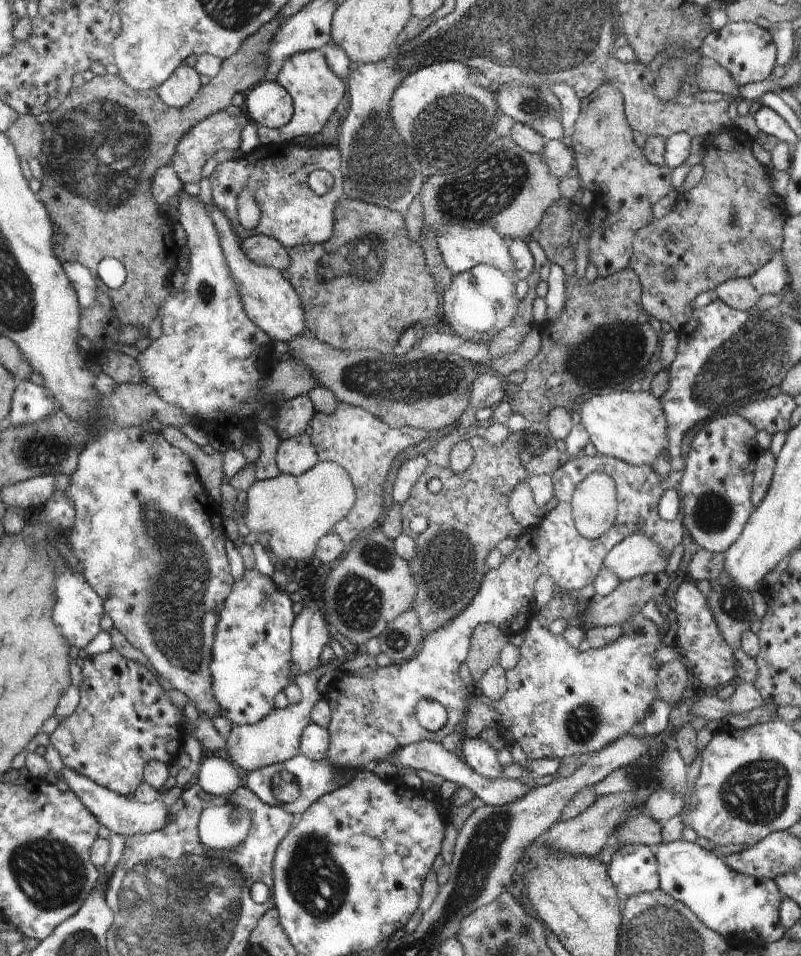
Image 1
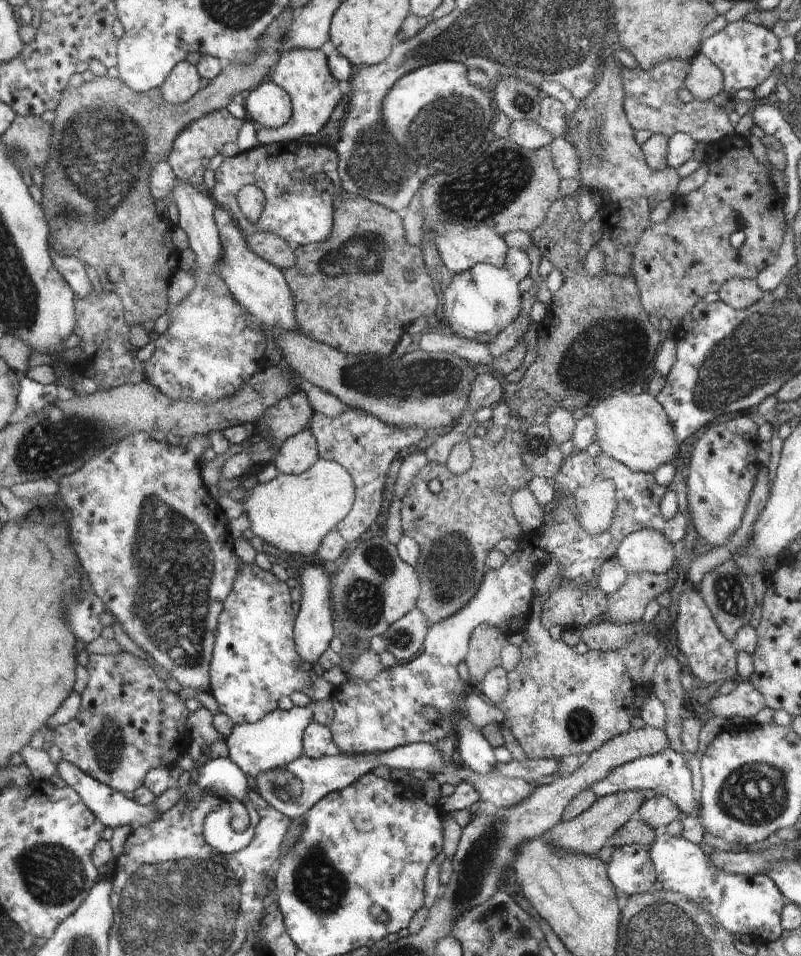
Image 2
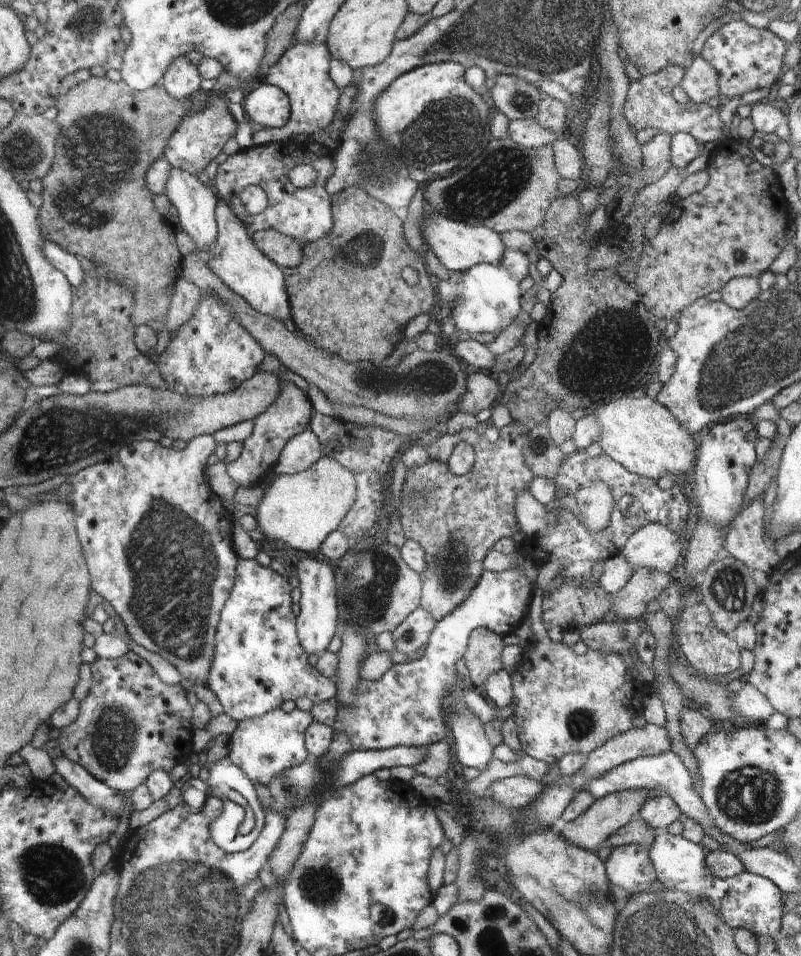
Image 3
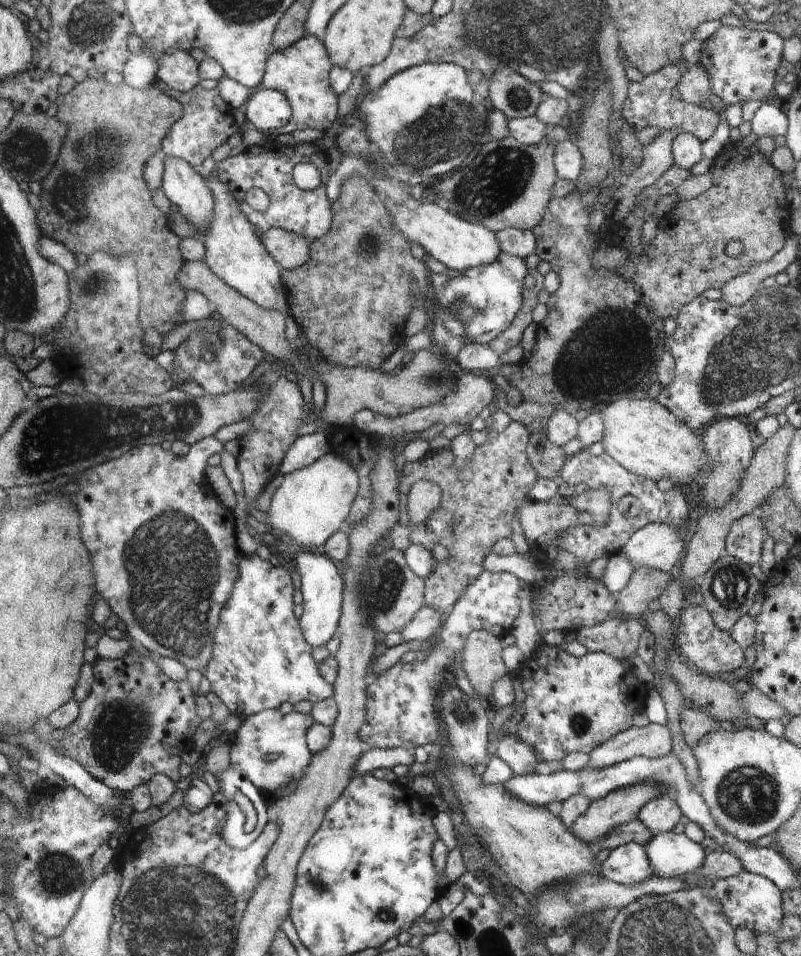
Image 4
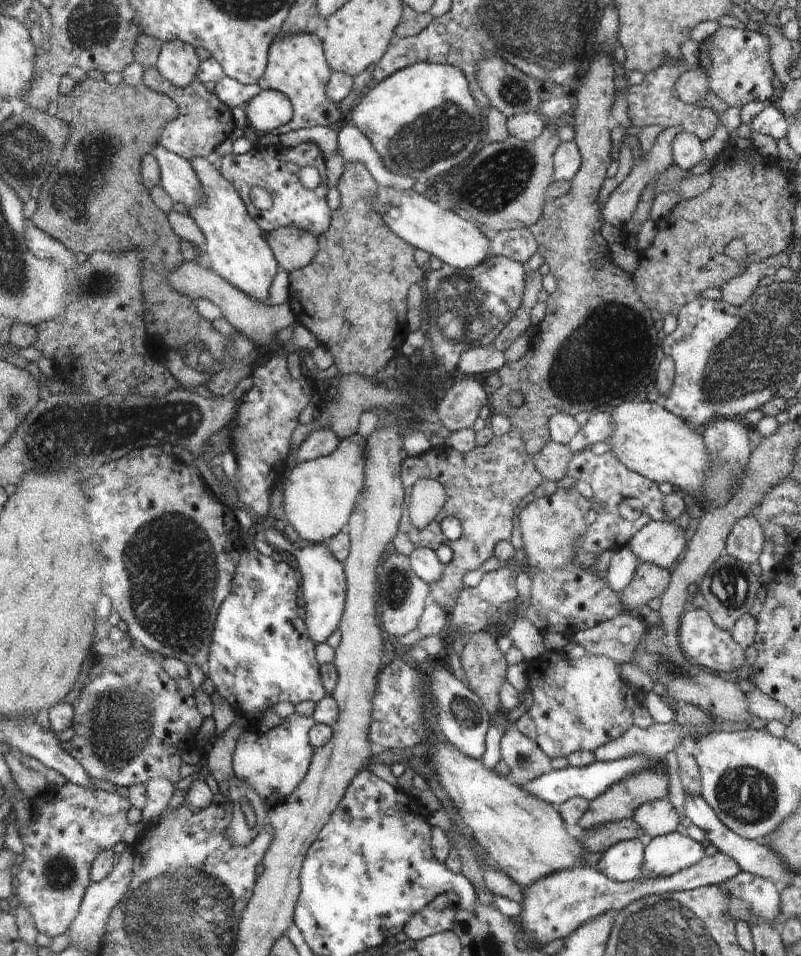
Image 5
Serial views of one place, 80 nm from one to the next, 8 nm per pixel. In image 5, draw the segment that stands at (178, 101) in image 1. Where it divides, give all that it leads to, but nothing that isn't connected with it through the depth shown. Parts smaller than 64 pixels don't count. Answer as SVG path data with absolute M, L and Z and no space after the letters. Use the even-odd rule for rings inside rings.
M180 40L163 42L157 59L158 73L176 88L189 87L197 78L198 56L190 44Z

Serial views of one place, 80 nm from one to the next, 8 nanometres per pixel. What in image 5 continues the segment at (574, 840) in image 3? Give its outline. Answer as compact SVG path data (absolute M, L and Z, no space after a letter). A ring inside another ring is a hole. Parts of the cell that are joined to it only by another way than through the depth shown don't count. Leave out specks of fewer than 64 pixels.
M658 766L656 770L647 769L640 773L628 776L616 785L610 786L604 790L597 798L589 802L589 808L580 821L578 822L580 828L584 832L592 830L592 828L601 827L602 824L633 819L636 811L654 800L667 799L669 795L669 774L662 766Z

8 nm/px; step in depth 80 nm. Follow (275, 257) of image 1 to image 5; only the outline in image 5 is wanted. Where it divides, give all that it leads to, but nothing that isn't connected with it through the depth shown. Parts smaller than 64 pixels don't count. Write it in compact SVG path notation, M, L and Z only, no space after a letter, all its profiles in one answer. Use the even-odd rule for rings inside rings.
M279 227L264 235L266 244L287 273L306 267L316 258L318 241L313 233L292 227Z

